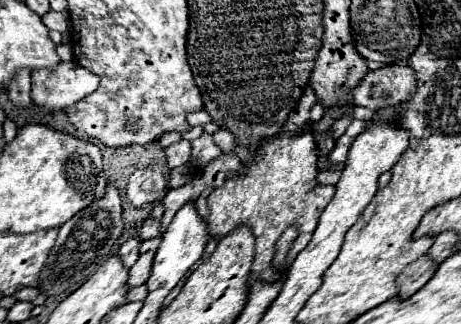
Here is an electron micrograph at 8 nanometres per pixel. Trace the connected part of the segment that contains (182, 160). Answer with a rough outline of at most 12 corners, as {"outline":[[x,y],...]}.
{"outline":[[189,141],[165,147],[169,167],[185,165],[191,157]]}

